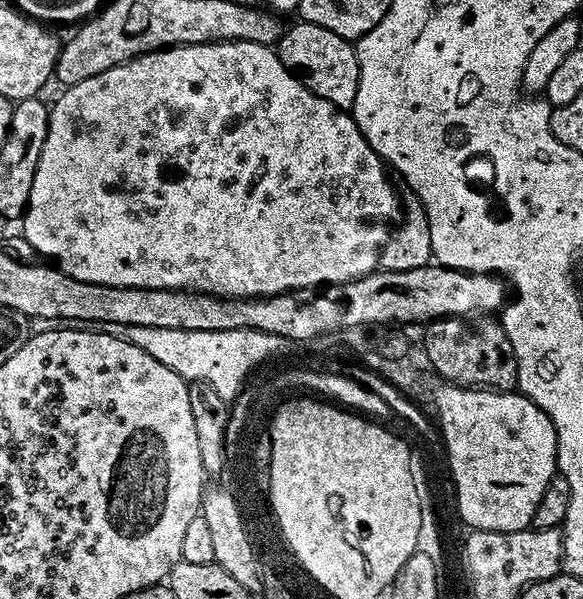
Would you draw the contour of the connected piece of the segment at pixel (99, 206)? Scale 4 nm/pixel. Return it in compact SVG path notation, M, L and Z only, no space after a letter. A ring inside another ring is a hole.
M234 41L233 43L166 47L162 51L152 51L149 55L139 55L137 59L118 65L114 69L106 69L106 73L98 73L98 77L86 77L86 81L78 81L78 85L63 88L59 93L61 94L60 100L56 104L53 102L48 112L46 145L42 145L42 157L38 157L38 169L34 169L34 185L30 185L30 201L22 216L22 224L24 223L22 237L34 248L37 255L45 260L54 261L55 266L65 271L70 277L78 281L111 287L195 291L201 295L216 295L220 299L263 299L265 295L281 295L284 291L320 289L325 285L348 283L352 279L362 278L363 275L371 275L377 270L380 262L380 249L390 234L388 223L395 224L402 211L401 196L399 194L396 196L396 191L392 188L391 181L388 180L389 172L386 170L386 164L380 158L379 153L366 141L366 137L362 137L351 114L347 110L336 107L330 101L310 93L310 89L306 89L306 85L302 85L298 77L291 75L286 65L282 65L282 61L269 44Z

